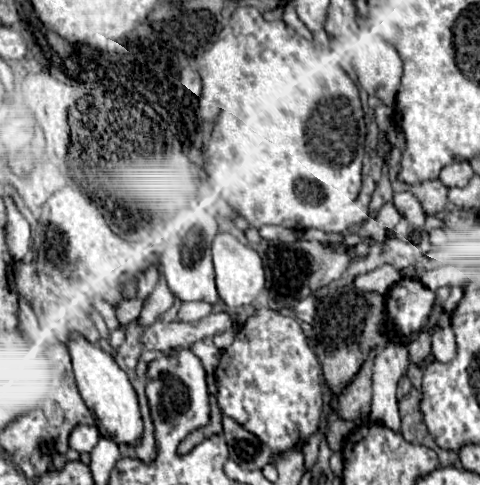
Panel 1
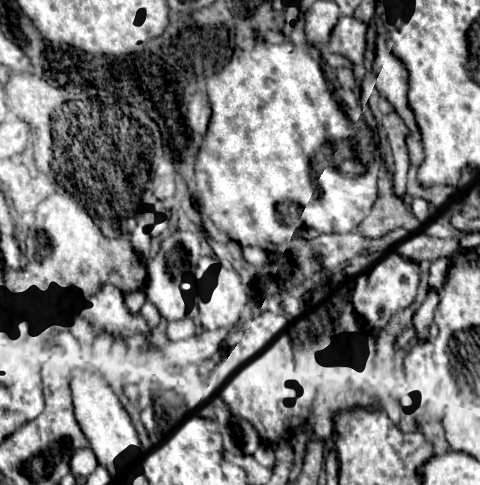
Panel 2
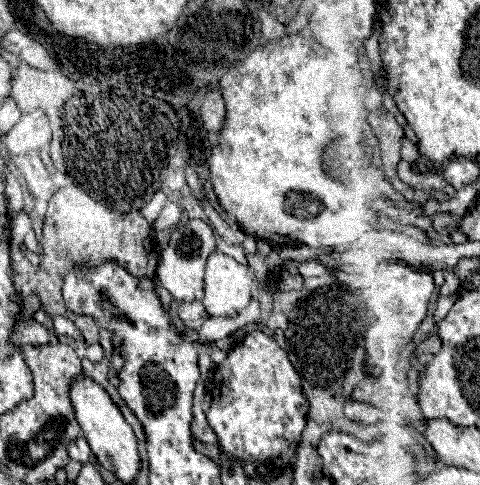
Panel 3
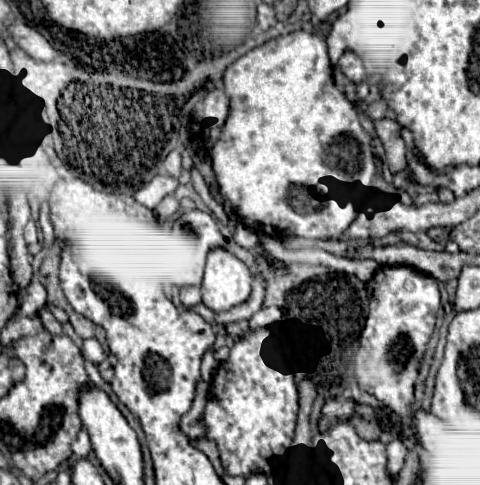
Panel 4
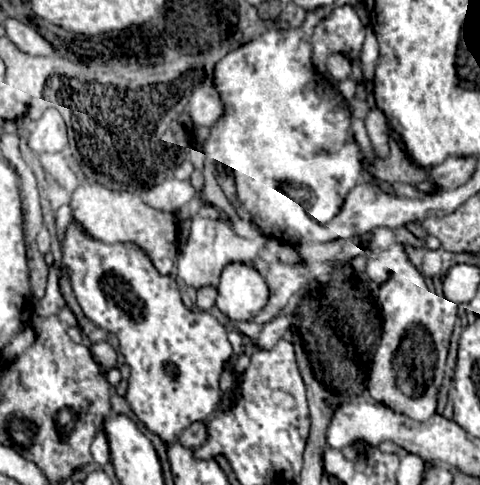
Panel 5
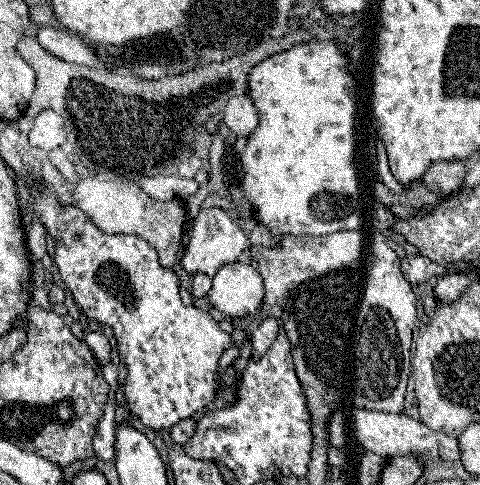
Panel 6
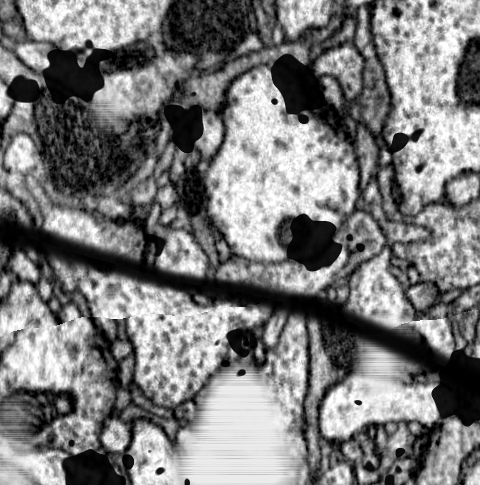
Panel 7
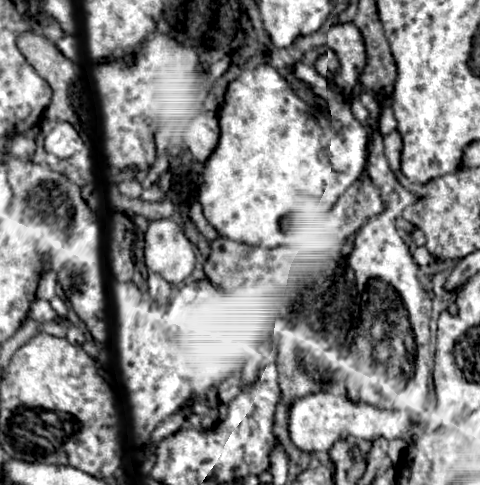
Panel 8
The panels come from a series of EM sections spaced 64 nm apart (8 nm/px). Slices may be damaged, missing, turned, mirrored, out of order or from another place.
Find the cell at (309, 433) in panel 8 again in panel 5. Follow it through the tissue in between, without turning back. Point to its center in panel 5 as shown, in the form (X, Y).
(440, 439)

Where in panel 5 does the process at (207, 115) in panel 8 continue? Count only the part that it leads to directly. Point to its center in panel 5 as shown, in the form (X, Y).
(206, 108)

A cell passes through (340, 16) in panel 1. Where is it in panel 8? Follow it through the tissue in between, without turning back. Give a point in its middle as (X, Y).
(344, 38)

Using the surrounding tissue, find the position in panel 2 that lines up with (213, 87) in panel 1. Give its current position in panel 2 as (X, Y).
(220, 106)

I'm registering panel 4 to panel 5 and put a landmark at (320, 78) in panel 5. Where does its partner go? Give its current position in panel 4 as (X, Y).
(335, 84)

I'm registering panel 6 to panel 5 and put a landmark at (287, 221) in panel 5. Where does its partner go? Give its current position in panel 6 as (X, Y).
(284, 215)

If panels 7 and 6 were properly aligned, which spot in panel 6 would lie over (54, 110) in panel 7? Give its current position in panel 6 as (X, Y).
(85, 94)

